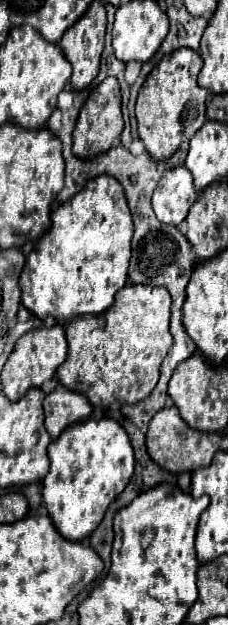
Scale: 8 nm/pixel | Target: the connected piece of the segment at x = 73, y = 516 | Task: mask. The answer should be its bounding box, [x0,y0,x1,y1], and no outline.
[42,419,134,541]

